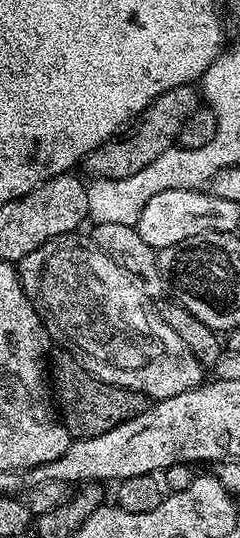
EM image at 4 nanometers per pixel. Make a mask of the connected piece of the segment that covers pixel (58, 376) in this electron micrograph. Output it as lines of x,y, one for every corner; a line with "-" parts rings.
61,346
49,353
48,384
52,389
56,411
62,417
62,424
76,440
108,434
108,430
136,418
148,407
148,398
144,394
96,378
88,370
84,370
82,363
67,348

